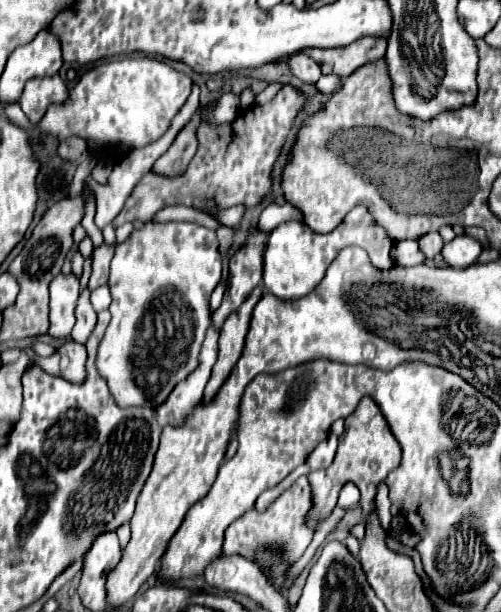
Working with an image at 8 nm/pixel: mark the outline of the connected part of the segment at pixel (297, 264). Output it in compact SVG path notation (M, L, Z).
M355 206L343 222L329 234L317 234L307 228L303 222L283 222L271 234L265 250L265 272L263 272L263 286L267 292L275 294L277 298L299 298L309 294L325 276L330 263L345 246L361 246L367 250L371 264L379 270L391 270L391 248L393 240L389 234L375 222L371 212L365 206Z

